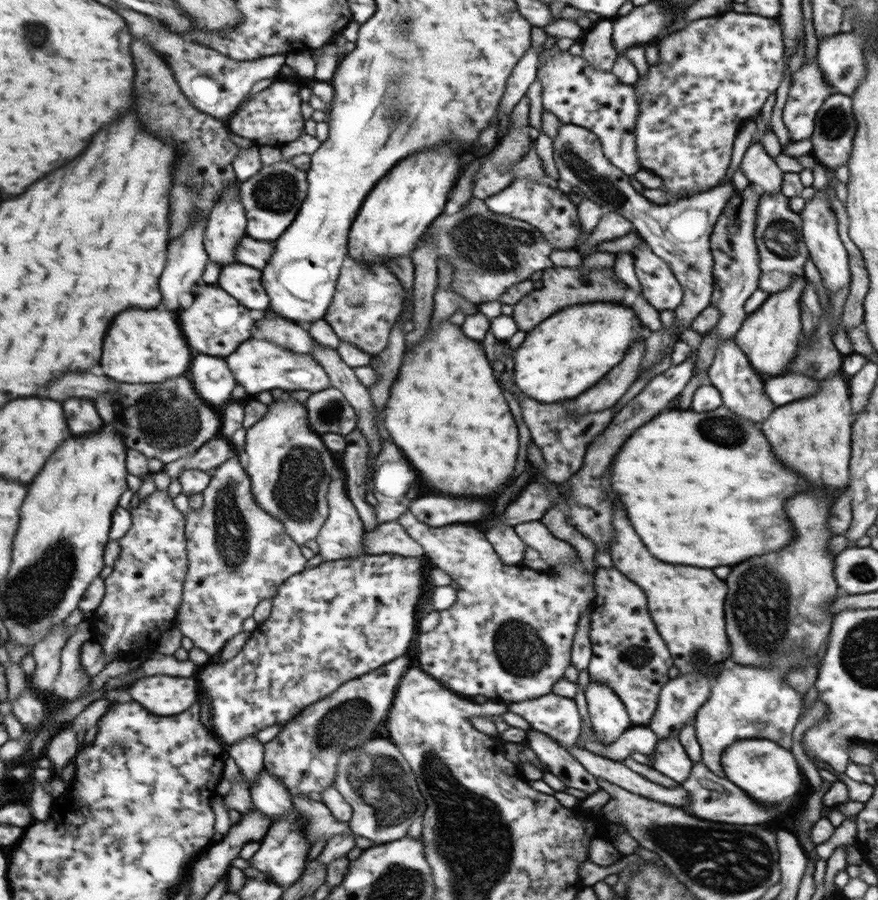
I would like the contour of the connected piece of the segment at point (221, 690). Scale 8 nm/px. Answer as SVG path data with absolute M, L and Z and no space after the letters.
M384 553L378 555L364 555L360 558L346 558L335 561L324 561L322 564L312 569L306 569L300 574L294 575L281 586L281 591L274 598L274 612L272 616L253 631L252 639L246 644L242 653L228 656L227 662L218 662L212 659L210 664L202 674L200 674L200 682L204 686L203 692L209 699L214 716L213 724L216 732L222 736L230 746L240 742L240 739L254 736L270 726L276 724L285 724L294 721L302 712L314 704L320 703L322 700L333 695L340 687L350 683L352 680L358 679L363 675L377 670L379 667L385 667L387 663L402 657L402 654L408 650L410 640L414 638L414 628L416 628L416 618L414 618L414 610L420 602L420 596L424 592L424 562L421 558L410 558L408 556L400 556L400 554Z

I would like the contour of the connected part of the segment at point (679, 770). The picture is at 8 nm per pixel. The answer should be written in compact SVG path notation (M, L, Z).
M678 738L658 740L652 758L653 768L671 780L684 784L689 778L693 762Z

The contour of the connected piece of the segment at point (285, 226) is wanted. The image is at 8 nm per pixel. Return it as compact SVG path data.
M286 160L266 166L260 174L242 183L241 198L249 218L249 236L266 242L280 240L296 223L309 199L309 173Z

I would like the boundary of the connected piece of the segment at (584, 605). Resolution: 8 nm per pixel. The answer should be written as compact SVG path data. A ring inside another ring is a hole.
M410 510L404 512L404 514L400 514L396 521L404 526L406 533L408 533L412 539L422 545L424 555L432 559L434 567L446 571L446 574L451 576L453 585L457 589L458 599L456 599L456 602L454 602L450 608L439 611L440 618L436 628L433 631L419 633L418 635L418 662L422 665L421 669L424 669L430 677L440 681L446 688L453 689L458 695L470 695L473 697L477 694L483 694L489 700L506 705L512 702L518 703L537 699L538 697L552 693L556 682L564 678L566 666L570 664L570 648L572 648L572 640L574 640L576 630L578 630L580 616L586 614L586 612L591 612L595 605L595 598L597 597L597 592L595 591L595 577L592 577L592 574L588 572L586 566L582 563L582 559L576 554L576 557L574 557L572 561L568 561L568 563L562 565L556 565L556 567L550 566L550 569L547 571L537 571L523 564L512 566L504 565L502 559L498 557L498 553L496 553L494 547L490 544L490 541L485 537L485 533L472 524L455 523L438 528L431 527L418 521Z

